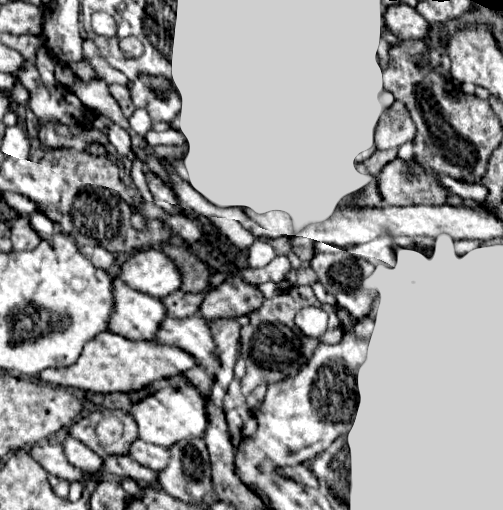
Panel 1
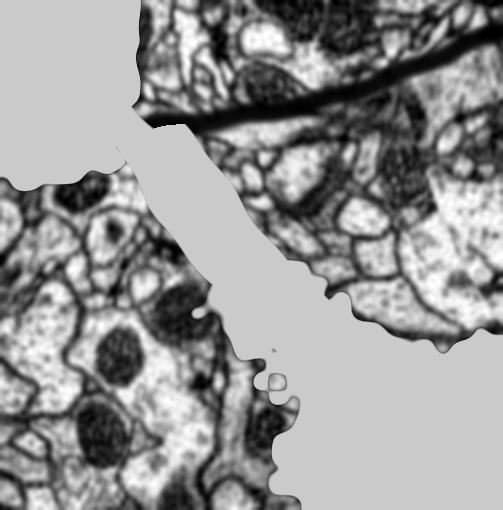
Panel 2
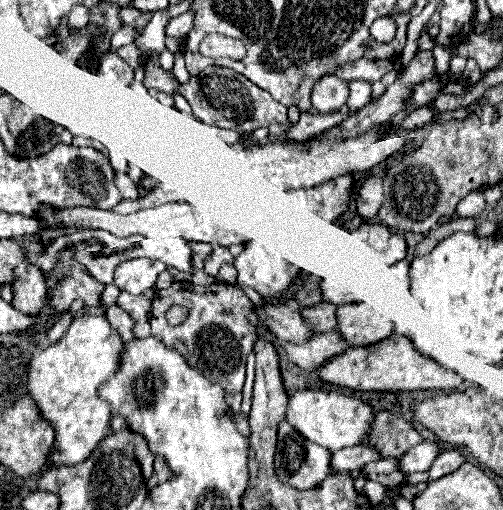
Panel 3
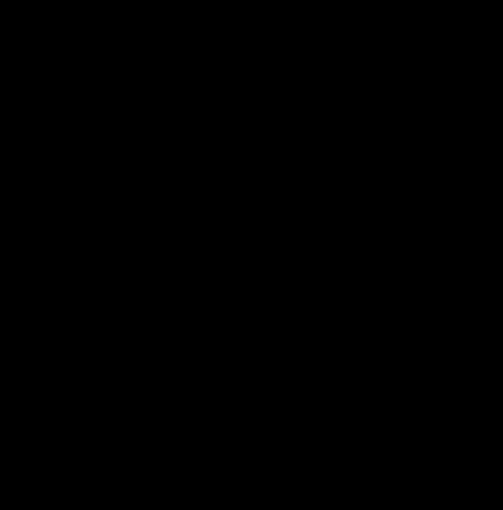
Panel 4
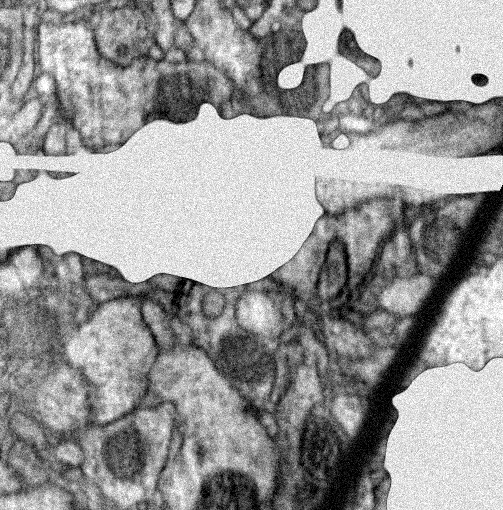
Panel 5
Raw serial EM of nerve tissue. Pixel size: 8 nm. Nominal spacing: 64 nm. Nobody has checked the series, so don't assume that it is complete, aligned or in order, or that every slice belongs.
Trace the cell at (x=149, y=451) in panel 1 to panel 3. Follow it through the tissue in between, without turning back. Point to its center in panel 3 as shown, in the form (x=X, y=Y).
(x=346, y=461)

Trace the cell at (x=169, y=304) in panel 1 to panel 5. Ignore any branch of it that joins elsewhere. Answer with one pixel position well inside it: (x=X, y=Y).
(x=380, y=328)

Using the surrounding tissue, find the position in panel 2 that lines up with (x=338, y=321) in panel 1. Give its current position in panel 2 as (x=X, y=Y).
(x=117, y=283)

